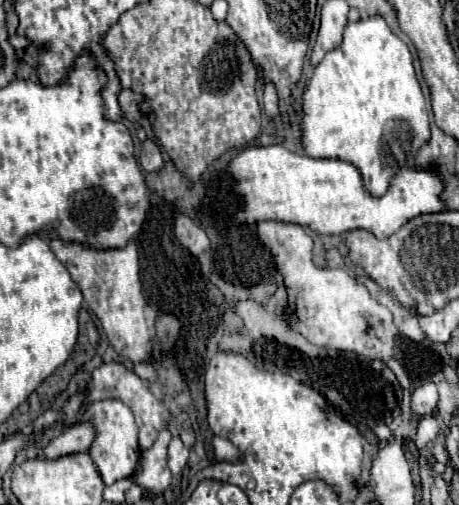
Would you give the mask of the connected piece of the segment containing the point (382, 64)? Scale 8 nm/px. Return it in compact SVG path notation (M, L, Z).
M381 16L349 22L343 34L343 44L333 52L325 54L325 58L313 70L313 76L303 90L301 144L305 148L305 154L311 158L339 158L351 162L361 172L367 192L379 198L389 188L389 172L379 172L379 138L383 134L383 126L395 118L407 120L411 124L413 136L417 140L417 150L429 140L429 114L421 86L415 76L411 52L407 44L391 32L391 28Z

